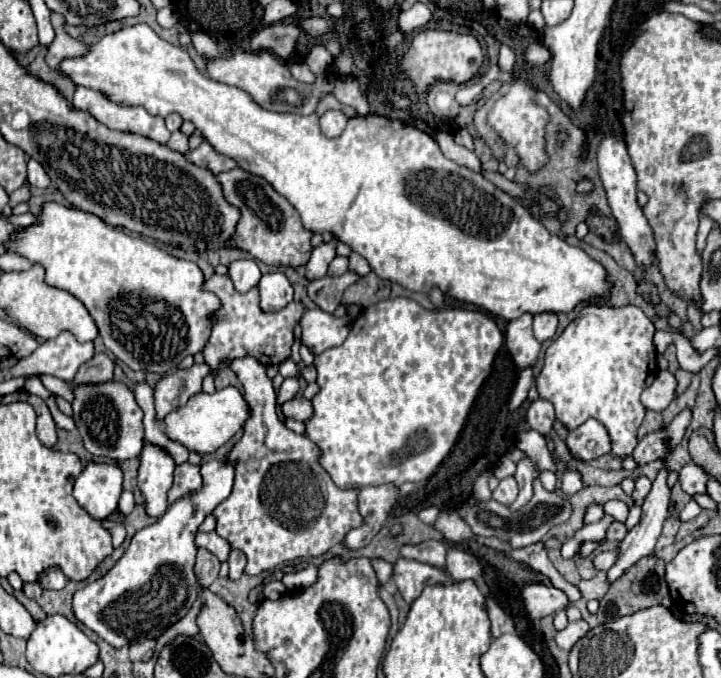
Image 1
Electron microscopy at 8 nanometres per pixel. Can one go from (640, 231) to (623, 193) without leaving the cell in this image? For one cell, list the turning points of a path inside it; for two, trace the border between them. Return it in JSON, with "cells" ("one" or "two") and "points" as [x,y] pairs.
{"cells":"one","points":[[621,205]]}

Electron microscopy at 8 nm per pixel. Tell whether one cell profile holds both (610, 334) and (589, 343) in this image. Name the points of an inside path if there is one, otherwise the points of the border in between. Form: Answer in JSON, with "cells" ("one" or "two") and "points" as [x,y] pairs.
{"cells":"one","points":[[601,341]]}

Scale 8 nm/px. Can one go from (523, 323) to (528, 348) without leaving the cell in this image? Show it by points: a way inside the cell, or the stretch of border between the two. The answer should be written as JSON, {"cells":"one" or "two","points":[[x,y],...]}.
{"cells":"one","points":[[516,331]]}

